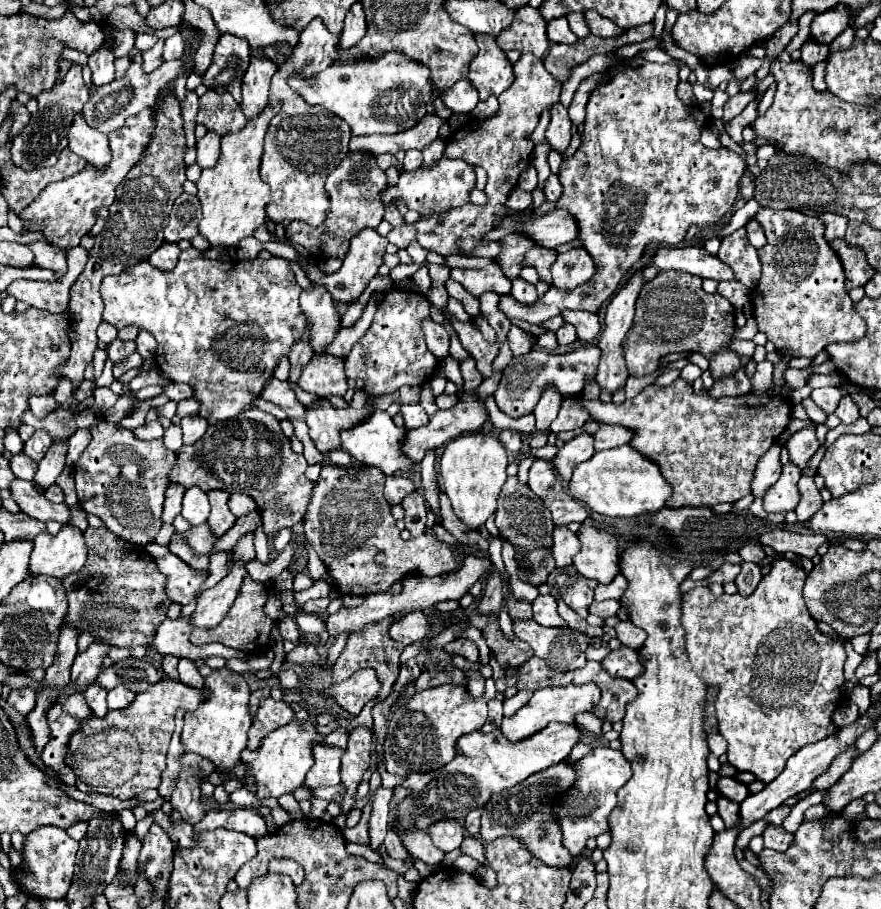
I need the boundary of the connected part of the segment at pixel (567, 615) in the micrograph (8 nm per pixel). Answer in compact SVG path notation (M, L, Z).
M563 601L559 603L559 615L567 621L567 625L569 625L571 629L575 629L575 631L579 631L579 633L583 633L583 635L587 635L587 637L601 637L601 635L603 635L603 627L593 627L593 625L589 625L583 617L579 617L575 611L571 611Z

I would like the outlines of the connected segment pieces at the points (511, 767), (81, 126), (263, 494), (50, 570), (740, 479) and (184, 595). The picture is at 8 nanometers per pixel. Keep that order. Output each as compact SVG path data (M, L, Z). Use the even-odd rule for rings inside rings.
M549 723L543 731L519 743L507 743L507 739L499 731L465 733L457 741L457 747L463 749L463 755L457 755L451 763L447 763L439 771L407 775L407 779L401 785L409 787L413 795L409 795L407 801L399 803L397 823L403 825L419 823L421 829L429 829L429 825L441 819L463 821L469 811L483 807L483 803L489 801L491 793L501 793L505 789L511 789L513 785L523 783L523 779L531 777L533 773L539 773L567 759L571 749L579 743L579 739L581 739L581 729L573 723L571 725Z
M75 115L73 125L69 127L69 149L85 159L87 165L95 169L103 169L111 161L111 149L105 135L101 135L97 129L89 127L83 119L83 115Z
M247 409L235 419L209 425L199 443L187 447L183 445L177 451L177 461L171 469L169 483L183 485L185 489L197 485L205 493L221 489L227 493L245 493L253 497L263 515L265 533L271 537L279 529L293 527L305 517L309 495L313 491L313 483L305 477L305 469L305 457L291 449L279 421L265 411ZM199 451L209 457L207 465L201 465Z
M61 527L57 535L41 533L35 537L35 549L31 553L33 575L51 575L63 579L77 573L87 561L87 545L83 541L83 531L77 527Z
M779 351L781 361L775 363L773 367L773 387L765 391L749 391L747 395L739 397L711 397L705 389L701 393L693 393L691 383L683 381L681 377L675 379L669 387L659 387L659 385L649 385L645 387L637 397L625 399L621 405L611 403L601 403L599 399L585 399L581 397L581 407L589 411L593 421L597 423L615 423L623 425L629 431L633 431L631 447L657 463L659 471L663 471L663 477L667 483L671 483L673 493L671 499L665 507L713 507L717 503L735 503L741 497L751 493L751 479L753 471L757 467L759 457L781 437L781 433L787 429L787 423L791 419L793 405L785 397L789 391L789 385L785 383L785 369L789 367L791 353L789 351Z
M167 553L165 557L155 559L155 563L159 571L167 577L167 583L165 583L167 597L179 605L187 605L195 597L195 591L201 587L201 583L207 577L205 573L193 571L187 563L183 563L173 553Z

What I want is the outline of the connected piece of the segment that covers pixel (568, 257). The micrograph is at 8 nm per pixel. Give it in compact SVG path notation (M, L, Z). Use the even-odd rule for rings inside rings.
M571 249L557 257L551 267L551 275L555 287L571 291L595 275L595 265L585 249Z

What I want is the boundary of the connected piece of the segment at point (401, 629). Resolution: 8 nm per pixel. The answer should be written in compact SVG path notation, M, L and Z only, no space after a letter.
M411 611L411 615L403 615L403 619L391 625L391 639L411 645L415 641L429 639L431 631L433 631L433 625L423 615L423 611Z

